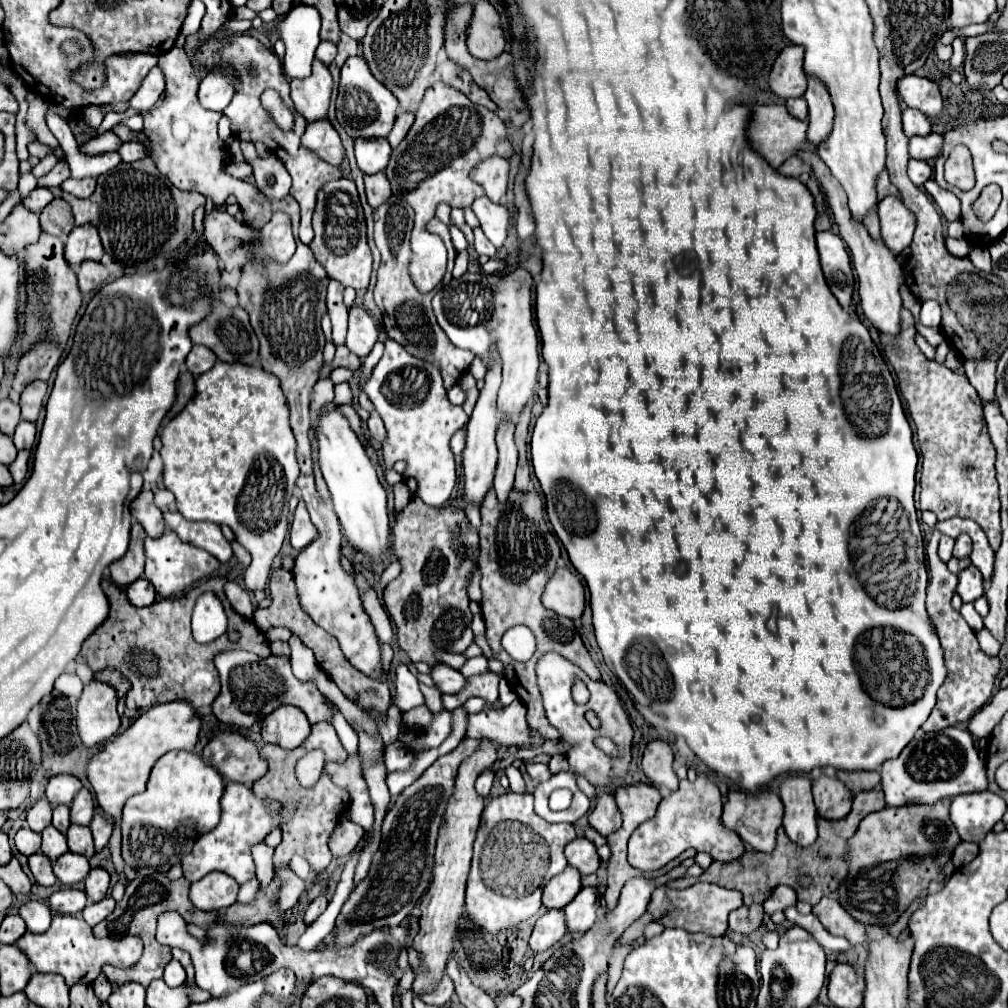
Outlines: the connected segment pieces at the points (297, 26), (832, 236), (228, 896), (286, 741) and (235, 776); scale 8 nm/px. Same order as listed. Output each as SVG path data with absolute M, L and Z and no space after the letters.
M295 5L275 27L279 39L287 45L283 71L289 79L305 79L311 75L311 63L319 45L321 17L315 7Z
M821 231L817 233L817 249L821 255L821 267L829 289L837 297L839 305L843 309L849 309L855 279L843 239L833 231Z
M213 871L191 885L189 899L201 911L219 911L227 909L237 901L237 891L239 885L233 877L229 877L227 873Z
M279 707L275 713L261 721L261 737L265 743L275 743L281 749L295 749L311 731L311 725L303 711L295 707Z
M217 733L203 749L203 761L213 765L225 781L235 781L235 783L255 783L261 779L267 771L265 759L259 757L259 749L253 745L253 741L241 737L239 733Z

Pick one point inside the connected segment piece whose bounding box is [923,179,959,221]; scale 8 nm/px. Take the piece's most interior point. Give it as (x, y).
(949, 204)

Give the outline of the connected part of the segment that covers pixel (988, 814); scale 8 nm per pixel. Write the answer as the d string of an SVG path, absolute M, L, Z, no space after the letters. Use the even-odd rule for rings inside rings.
M991 791L959 795L951 799L951 821L963 841L979 843L1001 821L1005 809L1005 801Z

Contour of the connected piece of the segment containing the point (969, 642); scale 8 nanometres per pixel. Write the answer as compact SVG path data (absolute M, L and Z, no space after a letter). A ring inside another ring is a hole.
M933 531L933 537L927 543L927 567L929 567L929 587L927 587L927 613L937 629L937 635L941 639L941 647L945 651L945 665L949 669L945 683L937 691L937 705L931 711L929 719L923 723L923 731L939 731L947 729L955 723L969 721L991 697L993 681L999 671L999 659L989 657L981 651L977 637L973 629L965 623L959 611L951 607L951 597L957 587L957 575L953 575L947 565L937 555L941 531Z

